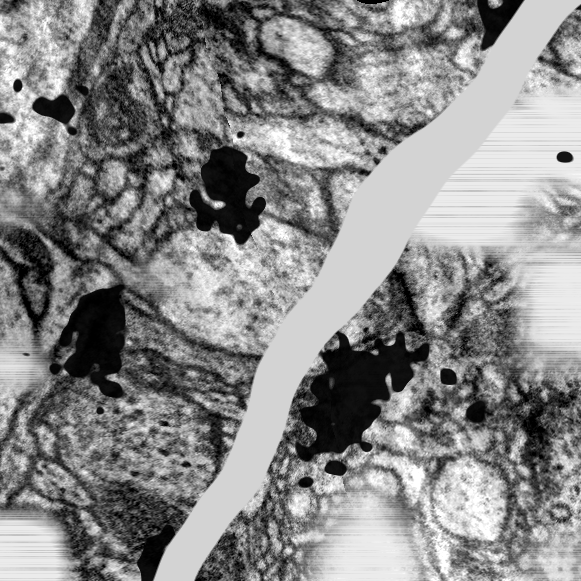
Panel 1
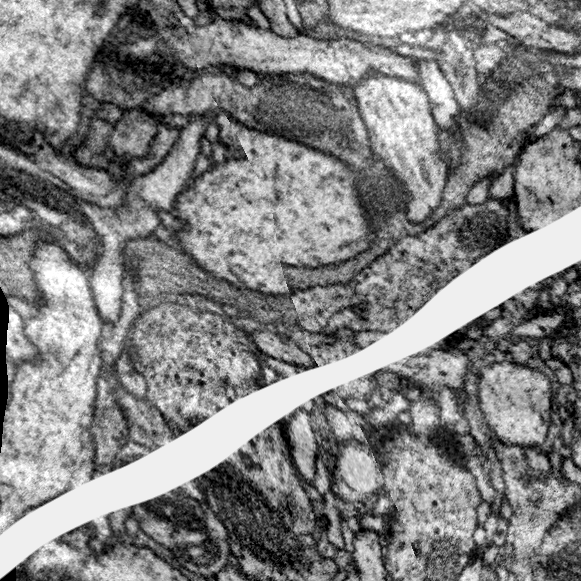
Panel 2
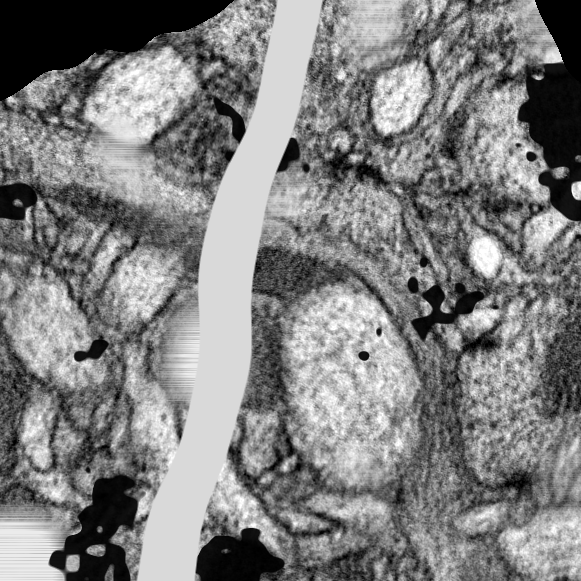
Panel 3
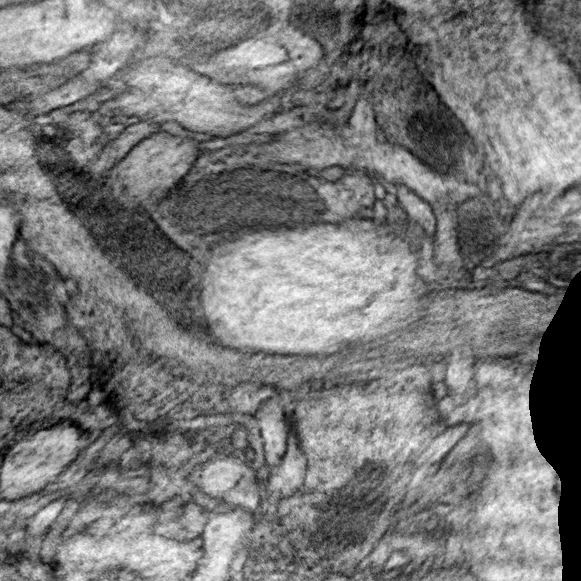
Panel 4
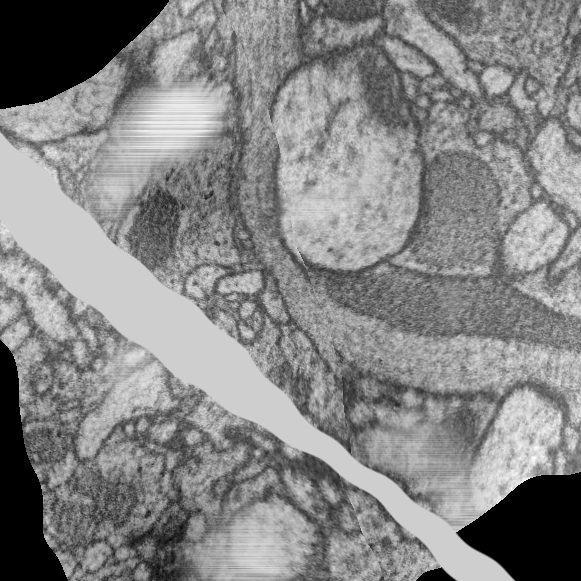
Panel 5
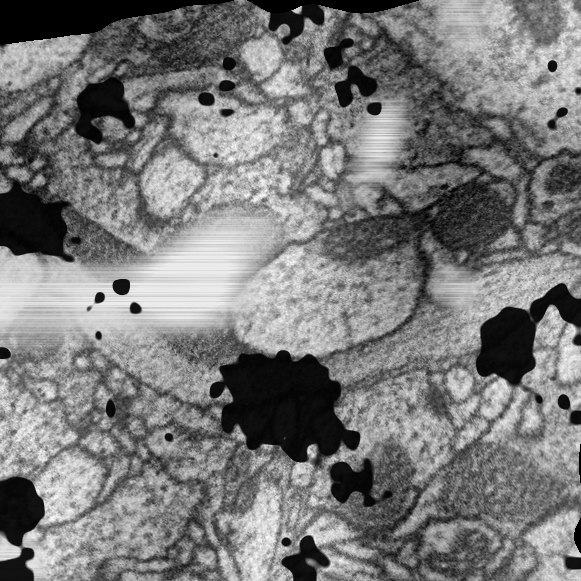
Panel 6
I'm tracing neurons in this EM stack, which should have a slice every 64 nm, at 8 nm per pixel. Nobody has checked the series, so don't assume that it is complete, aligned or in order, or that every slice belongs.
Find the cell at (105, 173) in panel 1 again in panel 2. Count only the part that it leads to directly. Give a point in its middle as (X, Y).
(133, 136)

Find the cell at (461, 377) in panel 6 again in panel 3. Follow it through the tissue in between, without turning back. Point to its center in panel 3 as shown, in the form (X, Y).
(485, 519)

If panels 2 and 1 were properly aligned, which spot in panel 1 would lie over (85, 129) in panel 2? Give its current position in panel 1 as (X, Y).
(62, 178)

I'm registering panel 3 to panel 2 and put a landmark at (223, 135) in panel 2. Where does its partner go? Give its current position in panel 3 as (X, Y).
(270, 464)

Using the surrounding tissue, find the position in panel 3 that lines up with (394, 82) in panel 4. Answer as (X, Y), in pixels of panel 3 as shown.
(130, 558)

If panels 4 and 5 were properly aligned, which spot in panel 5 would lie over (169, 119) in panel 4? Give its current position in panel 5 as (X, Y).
(579, 219)

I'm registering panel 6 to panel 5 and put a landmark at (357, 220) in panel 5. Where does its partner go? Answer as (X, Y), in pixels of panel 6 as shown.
(272, 310)

